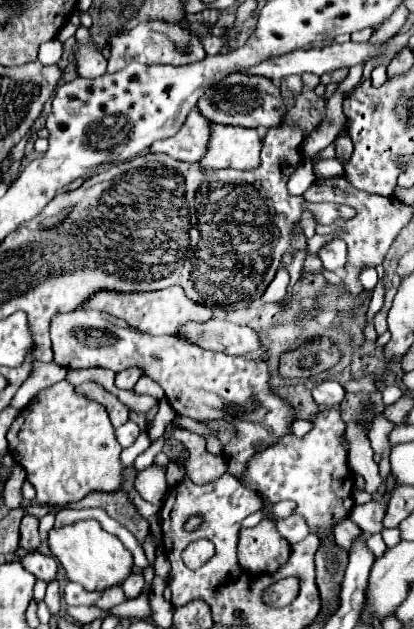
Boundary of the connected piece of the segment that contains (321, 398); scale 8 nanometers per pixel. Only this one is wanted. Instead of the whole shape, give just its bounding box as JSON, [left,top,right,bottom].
[312,380,344,406]

